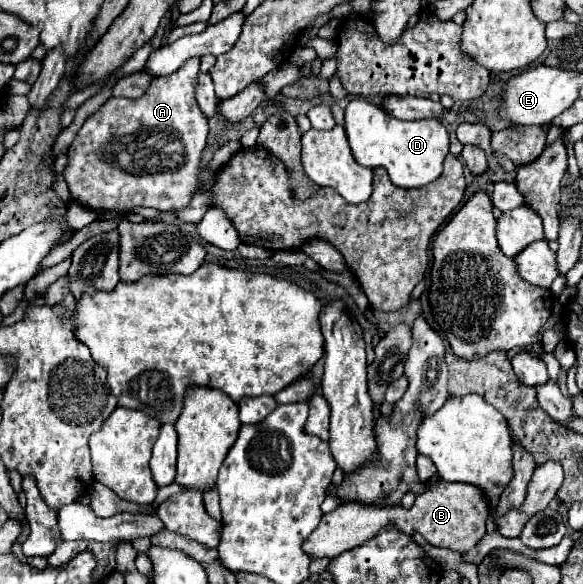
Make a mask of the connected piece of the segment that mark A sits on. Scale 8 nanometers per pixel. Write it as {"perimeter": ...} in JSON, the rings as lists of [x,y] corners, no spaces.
{"perimeter":[[[189,60],[189,64],[183,64],[177,72],[153,78],[143,96],[109,98],[95,114],[91,114],[67,150],[69,162],[63,176],[71,196],[93,210],[103,208],[125,212],[135,206],[149,206],[157,210],[187,208],[193,194],[215,178],[215,172],[201,164],[209,124],[195,100],[197,76],[199,60]]]}

